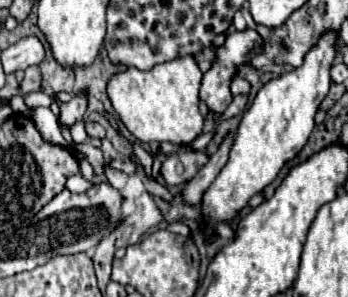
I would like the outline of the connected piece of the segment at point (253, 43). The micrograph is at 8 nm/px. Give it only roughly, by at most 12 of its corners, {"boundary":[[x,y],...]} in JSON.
{"boundary":[[254,30],[232,32],[216,48],[200,94],[210,110],[230,104],[230,80],[262,52]]}

